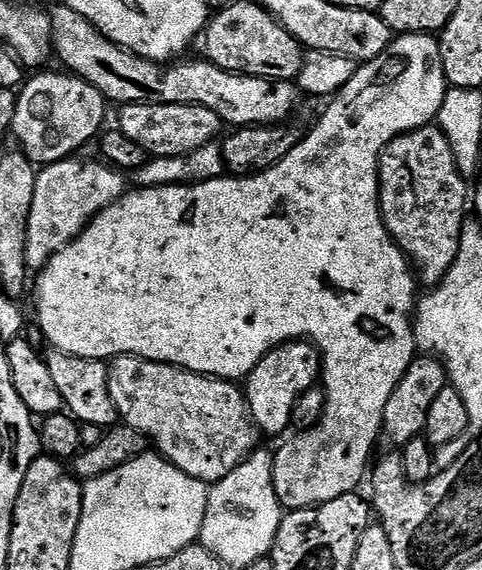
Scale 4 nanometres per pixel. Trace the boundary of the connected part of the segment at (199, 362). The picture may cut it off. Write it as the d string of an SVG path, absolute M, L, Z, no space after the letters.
M405 33L396 36L393 41L389 43L384 53L378 55L372 61L364 61L358 66L356 73L349 83L345 83L342 90L336 96L330 98L327 110L319 117L319 122L312 127L304 136L302 141L297 143L297 147L293 147L293 151L289 151L289 155L285 155L285 159L281 159L281 163L277 163L271 169L265 170L264 173L258 173L252 177L232 177L224 175L213 179L212 181L200 181L194 185L172 185L164 183L164 185L155 185L152 189L135 189L118 197L109 207L105 207L96 215L84 229L83 234L73 243L69 243L65 248L59 250L57 255L53 255L47 260L47 264L42 269L38 270L37 277L39 282L34 282L33 293L35 289L35 305L39 308L39 318L37 324L43 330L44 338L54 348L59 349L63 353L69 355L77 355L81 359L97 359L98 361L110 362L117 357L144 357L150 361L160 361L166 365L175 365L179 369L187 369L190 373L202 373L205 377L221 377L224 381L238 382L240 379L246 378L248 373L253 371L253 367L257 367L257 363L261 363L261 359L267 354L270 349L276 349L278 345L285 345L289 341L297 341L300 339L309 339L311 344L319 350L322 360L327 361L335 369L324 368L321 373L321 385L327 394L327 407L323 410L323 416L319 418L316 425L311 426L310 429L304 429L287 445L287 450L284 453L276 452L275 458L275 490L279 496L279 503L284 510L290 511L293 509L308 509L310 505L320 505L321 503L329 503L329 499L337 499L346 493L354 493L360 487L359 484L364 484L365 478L369 473L369 466L372 464L373 456L371 457L371 448L375 445L375 440L380 440L383 431L383 416L385 415L385 403L389 403L389 395L393 395L393 387L397 387L397 383L401 383L401 379L405 375L405 371L409 371L411 362L417 356L415 347L415 326L413 324L413 314L417 308L417 278L414 269L411 268L411 262L399 250L395 240L389 235L389 231L383 222L383 215L379 212L379 155L382 153L384 147L393 139L397 139L401 134L409 131L417 131L421 127L432 124L438 118L441 111L441 103L445 99L449 86L445 79L445 71L441 67L441 51L439 50L439 42L432 34L429 33Z

